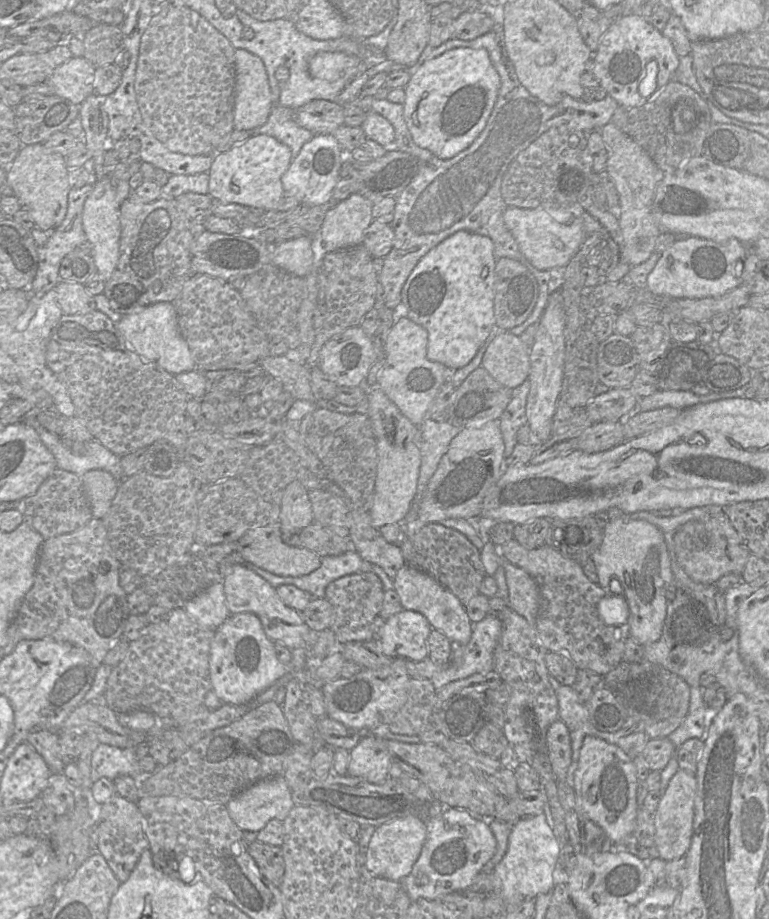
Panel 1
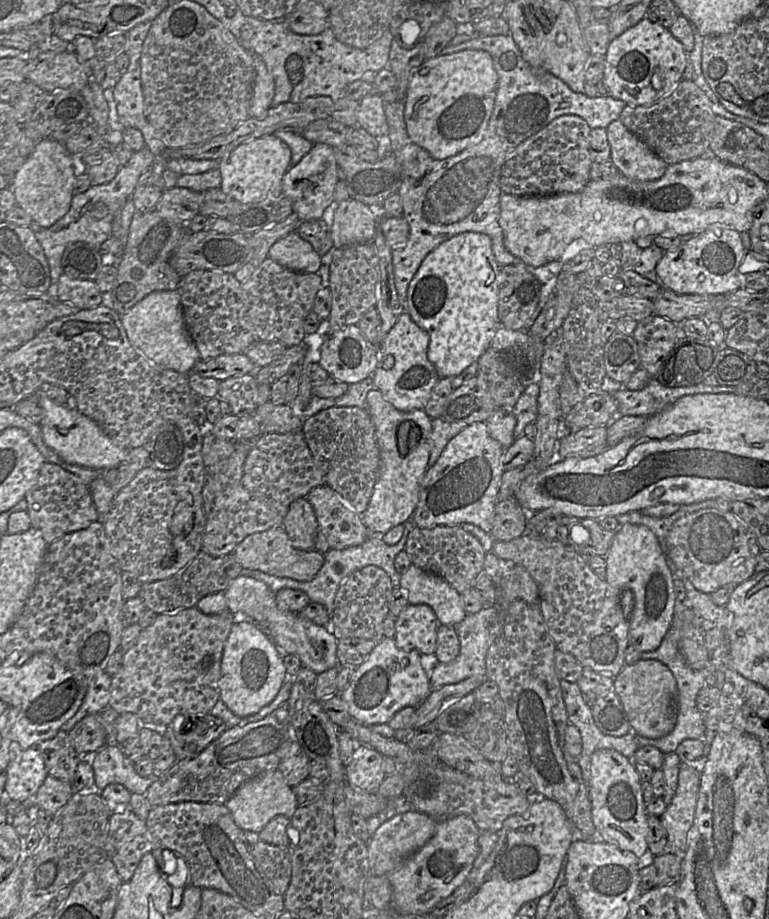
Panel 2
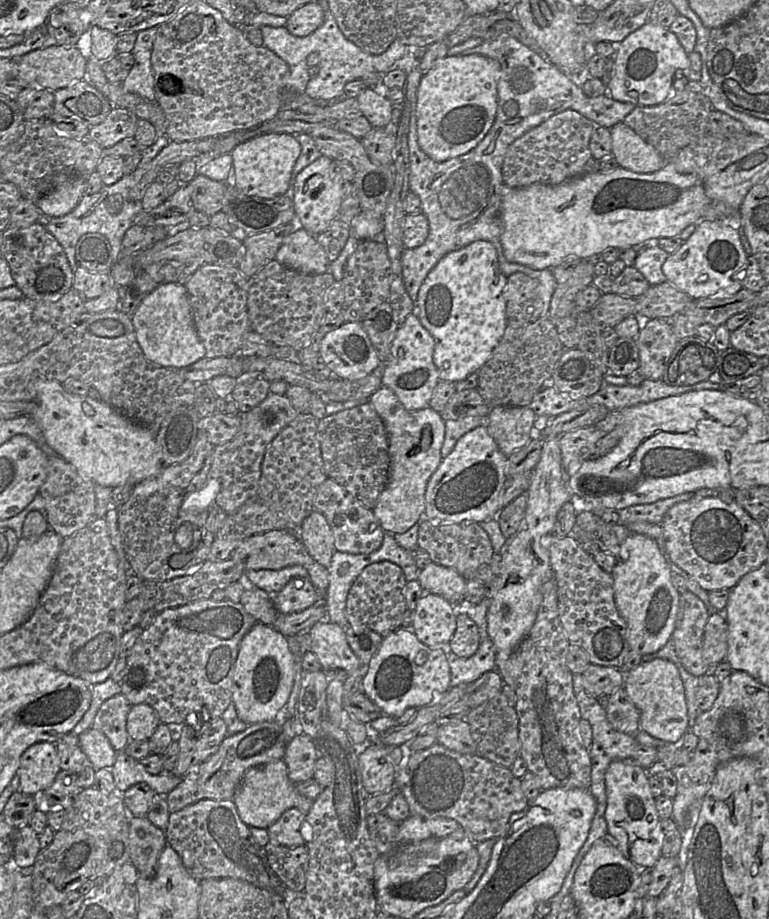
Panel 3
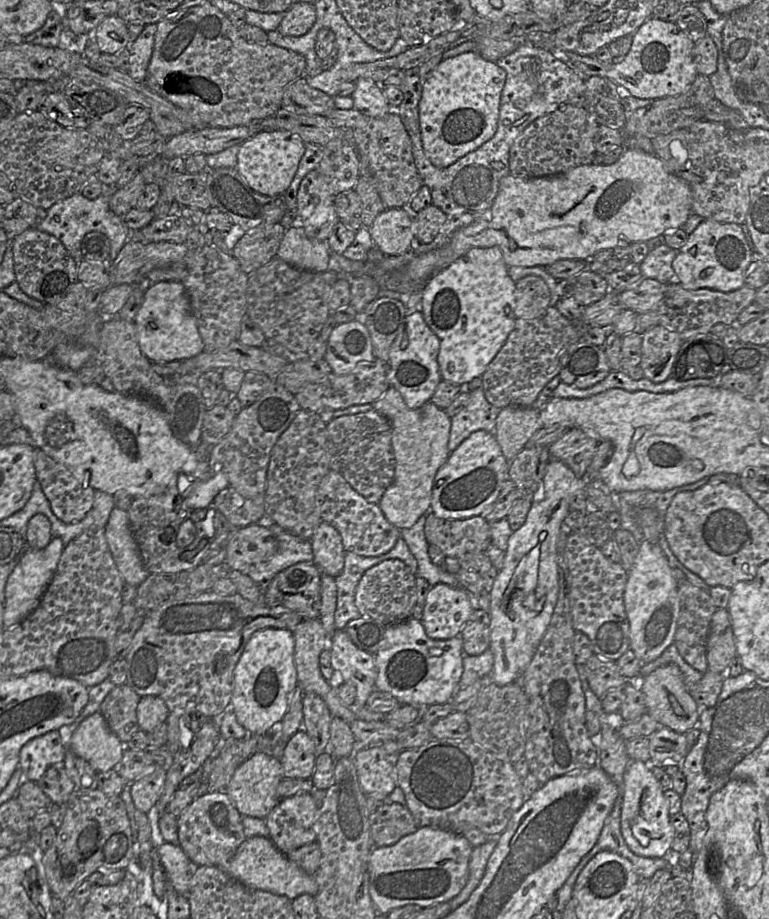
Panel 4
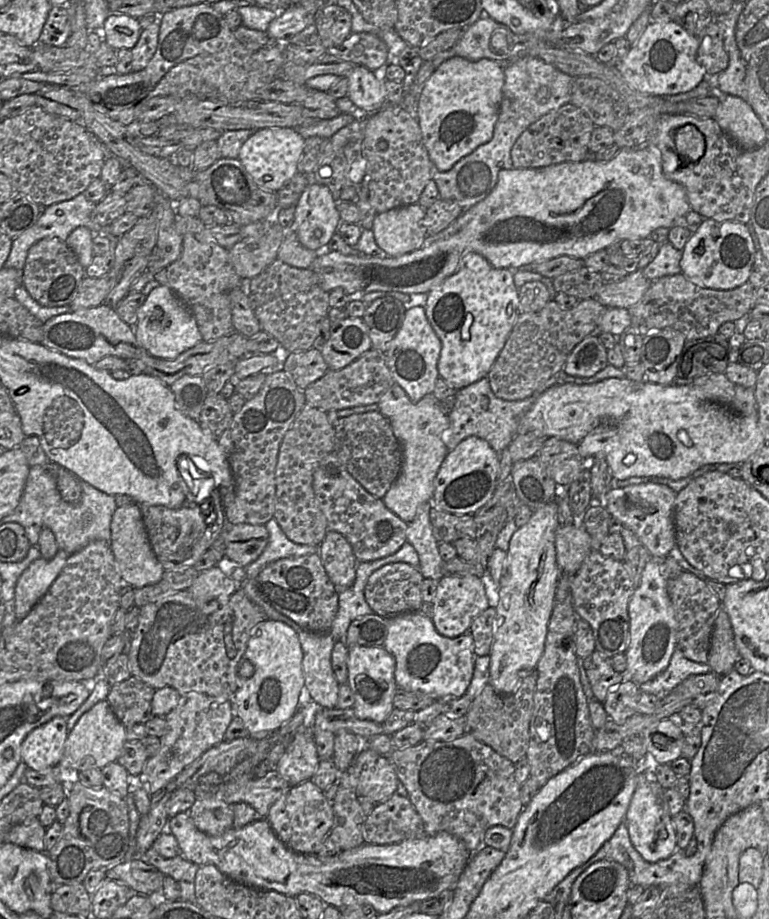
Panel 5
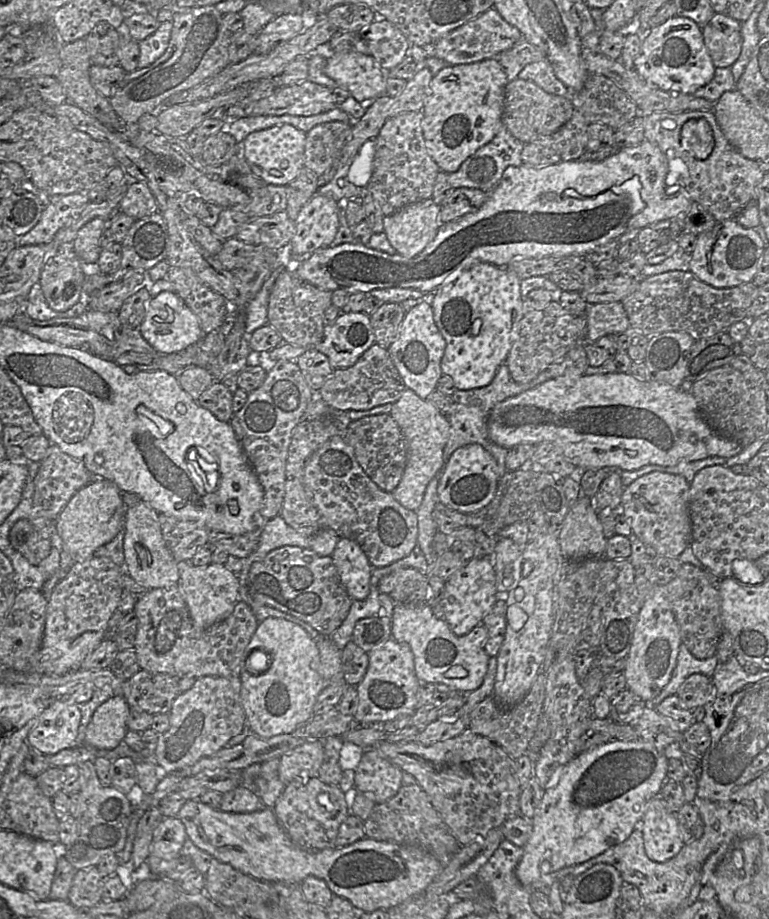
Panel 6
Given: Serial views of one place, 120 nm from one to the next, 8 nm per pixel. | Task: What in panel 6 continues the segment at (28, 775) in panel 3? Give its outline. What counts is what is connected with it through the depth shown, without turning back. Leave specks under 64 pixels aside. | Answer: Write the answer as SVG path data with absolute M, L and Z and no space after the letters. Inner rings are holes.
M68 698L53 700L28 733L30 750L49 757L74 747L80 721L79 705Z

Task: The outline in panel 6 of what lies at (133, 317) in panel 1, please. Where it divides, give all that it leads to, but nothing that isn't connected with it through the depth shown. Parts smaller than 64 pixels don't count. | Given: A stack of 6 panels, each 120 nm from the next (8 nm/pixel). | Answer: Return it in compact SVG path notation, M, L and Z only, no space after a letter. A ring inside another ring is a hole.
M162 291L151 298L139 331L157 352L164 354L180 352L206 335L197 315L172 291Z

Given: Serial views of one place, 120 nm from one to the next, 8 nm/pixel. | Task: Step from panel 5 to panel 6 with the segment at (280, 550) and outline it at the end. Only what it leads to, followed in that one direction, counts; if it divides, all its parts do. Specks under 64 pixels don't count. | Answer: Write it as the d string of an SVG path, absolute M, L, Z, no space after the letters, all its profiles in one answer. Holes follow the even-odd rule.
M279 515L262 522L258 547L247 558L242 559L242 569L236 574L238 579L248 576L251 566L262 560L270 551L283 546L310 547L310 537L306 537L291 528Z

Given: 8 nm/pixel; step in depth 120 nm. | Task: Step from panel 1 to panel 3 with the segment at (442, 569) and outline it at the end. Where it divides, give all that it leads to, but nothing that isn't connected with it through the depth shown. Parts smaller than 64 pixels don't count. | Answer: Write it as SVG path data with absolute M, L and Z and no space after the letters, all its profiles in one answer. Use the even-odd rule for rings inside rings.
M424 514L420 517L422 523L419 526L417 546L425 550L433 563L456 570L466 580L482 564L489 564L494 554L489 535L481 527L480 523L474 521L463 521L461 523L433 523Z

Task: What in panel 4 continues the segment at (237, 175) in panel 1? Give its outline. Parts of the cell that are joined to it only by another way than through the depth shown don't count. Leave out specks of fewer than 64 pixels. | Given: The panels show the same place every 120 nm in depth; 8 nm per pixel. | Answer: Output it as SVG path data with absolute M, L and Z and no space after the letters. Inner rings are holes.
M289 131L258 133L240 145L236 169L256 192L266 196L282 194L294 179L305 153L304 143L298 135Z

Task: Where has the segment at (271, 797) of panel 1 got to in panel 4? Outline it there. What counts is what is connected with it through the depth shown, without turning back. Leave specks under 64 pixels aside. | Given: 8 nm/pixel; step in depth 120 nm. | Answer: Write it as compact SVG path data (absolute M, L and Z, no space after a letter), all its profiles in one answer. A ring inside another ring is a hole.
M255 752L237 767L224 791L241 815L264 819L280 801L277 786L282 778L283 768L278 758Z

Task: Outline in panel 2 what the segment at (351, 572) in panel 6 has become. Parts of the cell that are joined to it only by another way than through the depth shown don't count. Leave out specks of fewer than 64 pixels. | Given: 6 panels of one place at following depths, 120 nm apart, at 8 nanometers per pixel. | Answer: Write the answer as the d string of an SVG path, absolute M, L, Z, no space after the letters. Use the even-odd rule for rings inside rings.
M298 498L289 505L281 526L295 549L314 550L318 525L313 508L306 498Z

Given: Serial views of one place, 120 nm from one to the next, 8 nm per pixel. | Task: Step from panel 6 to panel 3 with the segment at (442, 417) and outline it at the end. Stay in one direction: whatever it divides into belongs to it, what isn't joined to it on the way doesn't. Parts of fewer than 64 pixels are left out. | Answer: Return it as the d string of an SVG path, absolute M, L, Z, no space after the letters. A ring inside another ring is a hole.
M384 386L369 397L368 403L384 422L390 456L388 483L380 494L373 513L385 533L403 533L424 514L427 483L443 459L441 447L445 435L445 421L439 412L430 407L406 410L395 393Z

